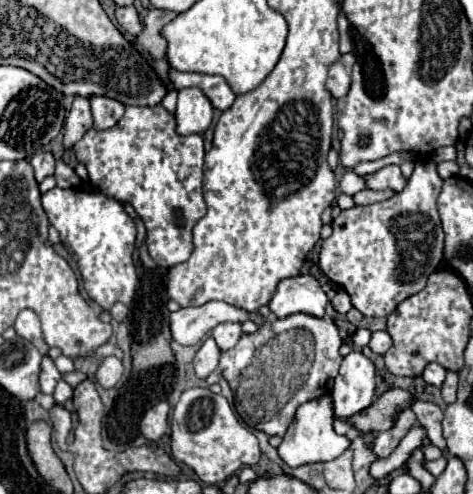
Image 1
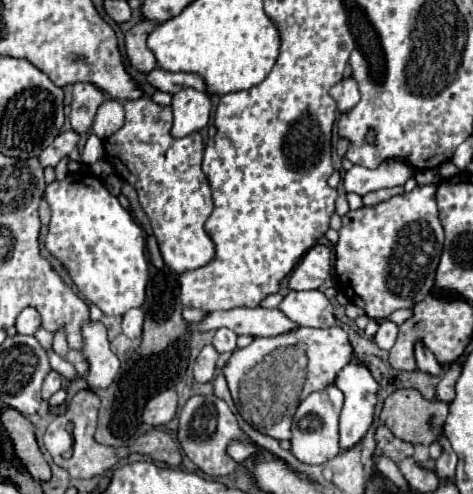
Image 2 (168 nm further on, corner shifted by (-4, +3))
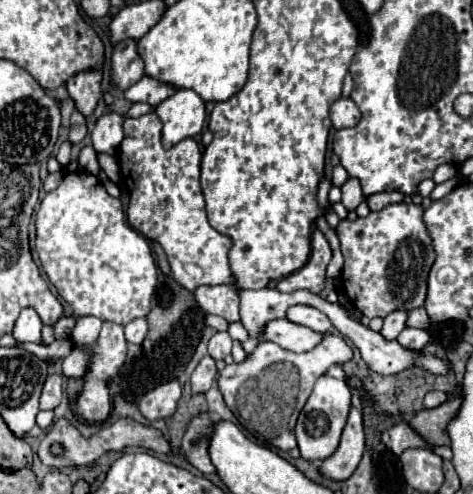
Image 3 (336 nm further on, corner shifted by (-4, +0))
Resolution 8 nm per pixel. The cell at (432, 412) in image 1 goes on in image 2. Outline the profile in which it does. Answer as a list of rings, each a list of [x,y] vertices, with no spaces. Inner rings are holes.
[[[441,432],[441,436],[439,436],[439,440],[437,440],[439,444],[441,444],[441,448],[443,448],[443,452],[441,452],[441,456],[437,458],[437,476],[439,478],[451,478],[453,474],[455,474],[455,466],[457,466],[457,454],[451,450],[451,444],[447,442],[447,436],[445,436],[445,432]]]

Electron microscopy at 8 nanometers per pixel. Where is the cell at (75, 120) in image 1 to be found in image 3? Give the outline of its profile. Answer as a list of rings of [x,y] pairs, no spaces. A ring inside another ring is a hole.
[[[85,69],[75,77],[67,79],[67,91],[75,101],[75,107],[83,115],[91,115],[97,101],[101,99],[101,71],[99,69]]]

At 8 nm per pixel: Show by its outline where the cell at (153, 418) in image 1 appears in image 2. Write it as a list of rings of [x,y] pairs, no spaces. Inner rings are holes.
[[[165,390],[165,392],[153,396],[145,404],[143,422],[153,428],[159,428],[159,426],[169,424],[175,418],[175,414],[177,414],[177,394],[175,394],[175,390]]]

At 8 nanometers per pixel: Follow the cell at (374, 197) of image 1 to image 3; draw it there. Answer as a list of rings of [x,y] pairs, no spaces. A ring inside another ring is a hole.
[[[387,191],[387,193],[377,193],[377,195],[371,195],[369,199],[367,199],[367,205],[369,205],[369,209],[371,211],[379,211],[379,209],[383,209],[383,207],[387,207],[387,205],[393,205],[393,203],[401,203],[403,201],[403,193],[399,193],[399,191]]]

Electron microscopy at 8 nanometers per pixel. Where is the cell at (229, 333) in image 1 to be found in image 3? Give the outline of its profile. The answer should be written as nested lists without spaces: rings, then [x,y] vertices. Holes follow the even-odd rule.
[[[215,333],[209,341],[209,355],[215,361],[219,361],[231,353],[231,345],[233,345],[233,339],[229,337],[229,333]]]

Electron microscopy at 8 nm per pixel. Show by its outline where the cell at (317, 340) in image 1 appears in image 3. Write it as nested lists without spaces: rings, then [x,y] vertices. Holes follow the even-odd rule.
[[[331,333],[325,335],[325,339],[307,353],[291,353],[271,341],[263,341],[243,363],[227,365],[219,373],[219,391],[225,399],[225,405],[251,435],[259,437],[256,439],[260,444],[273,445],[281,451],[291,451],[293,447],[297,447],[293,425],[307,397],[311,395],[315,381],[325,375],[333,363],[343,365],[349,359],[351,347],[343,337]]]

